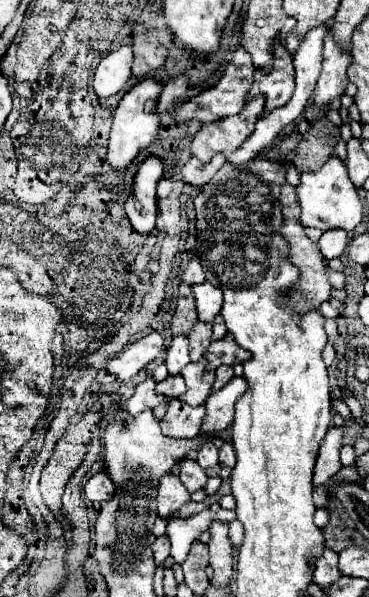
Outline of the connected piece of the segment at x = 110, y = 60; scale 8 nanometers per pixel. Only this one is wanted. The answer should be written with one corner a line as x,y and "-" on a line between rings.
120,46
118,50
114,50
106,58
102,58
102,62
98,64
98,68
94,72
94,82
92,82
94,92
100,98
118,94
130,80
132,62
134,62
132,46

